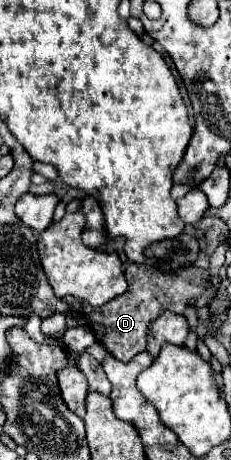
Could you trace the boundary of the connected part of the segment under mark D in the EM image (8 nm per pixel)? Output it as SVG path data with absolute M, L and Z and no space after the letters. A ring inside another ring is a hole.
M129 265L129 269L127 269L129 289L127 289L127 293L109 301L101 309L101 313L105 315L103 323L91 323L93 307L89 303L81 303L81 299L75 299L71 295L63 297L61 301L87 319L85 327L89 327L95 333L97 341L101 345L105 345L113 357L117 357L123 363L129 363L139 351L145 349L149 323L165 309L183 313L185 305L191 299L197 299L209 287L209 279L211 279L211 275L205 269L197 269L197 267L183 267L181 271L175 271L175 273L163 273L159 267L147 269L145 265Z

